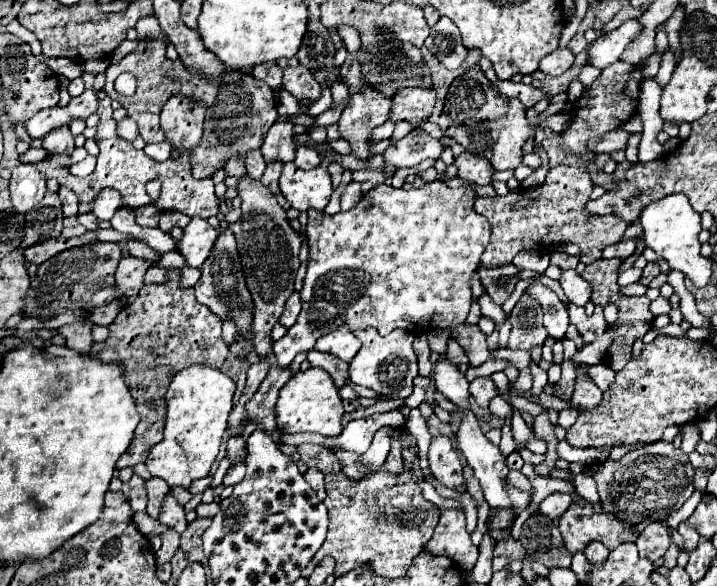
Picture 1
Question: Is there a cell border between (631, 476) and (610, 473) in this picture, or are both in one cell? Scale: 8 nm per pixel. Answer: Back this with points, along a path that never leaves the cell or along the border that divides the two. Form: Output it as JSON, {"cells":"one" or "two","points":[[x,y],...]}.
{"cells":"one","points":[[612,467]]}

